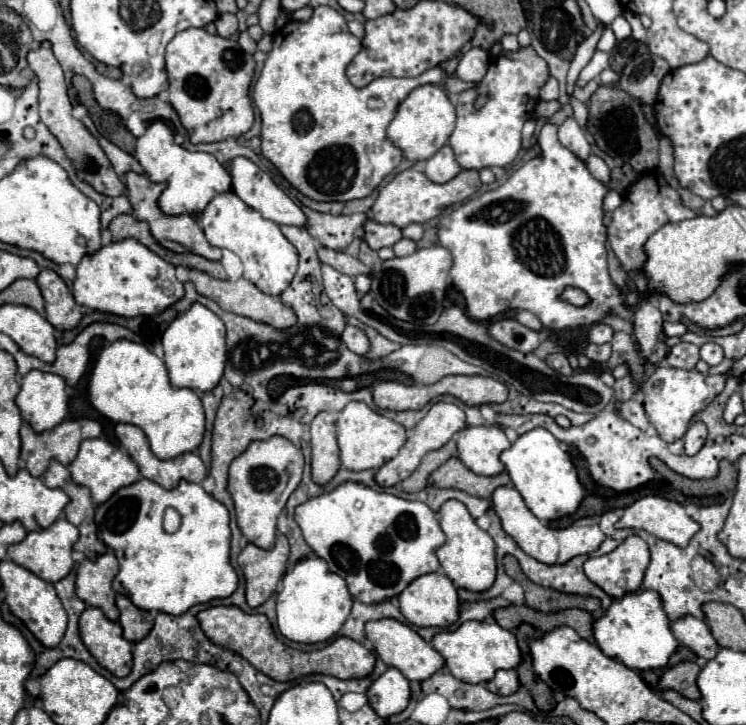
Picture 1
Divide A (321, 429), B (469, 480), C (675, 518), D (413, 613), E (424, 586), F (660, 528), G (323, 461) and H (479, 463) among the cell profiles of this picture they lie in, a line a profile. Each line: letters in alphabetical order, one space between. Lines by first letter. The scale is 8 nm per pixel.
A G
B
C F
D E
H

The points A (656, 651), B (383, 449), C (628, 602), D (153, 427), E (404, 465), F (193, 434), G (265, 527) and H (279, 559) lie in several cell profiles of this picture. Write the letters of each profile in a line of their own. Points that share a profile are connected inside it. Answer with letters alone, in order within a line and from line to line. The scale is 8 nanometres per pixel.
A C
B
D F
E
G
H

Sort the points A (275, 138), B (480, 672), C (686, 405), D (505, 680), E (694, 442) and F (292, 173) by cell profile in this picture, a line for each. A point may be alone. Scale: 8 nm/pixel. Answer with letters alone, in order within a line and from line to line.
A F
B
C
D
E

